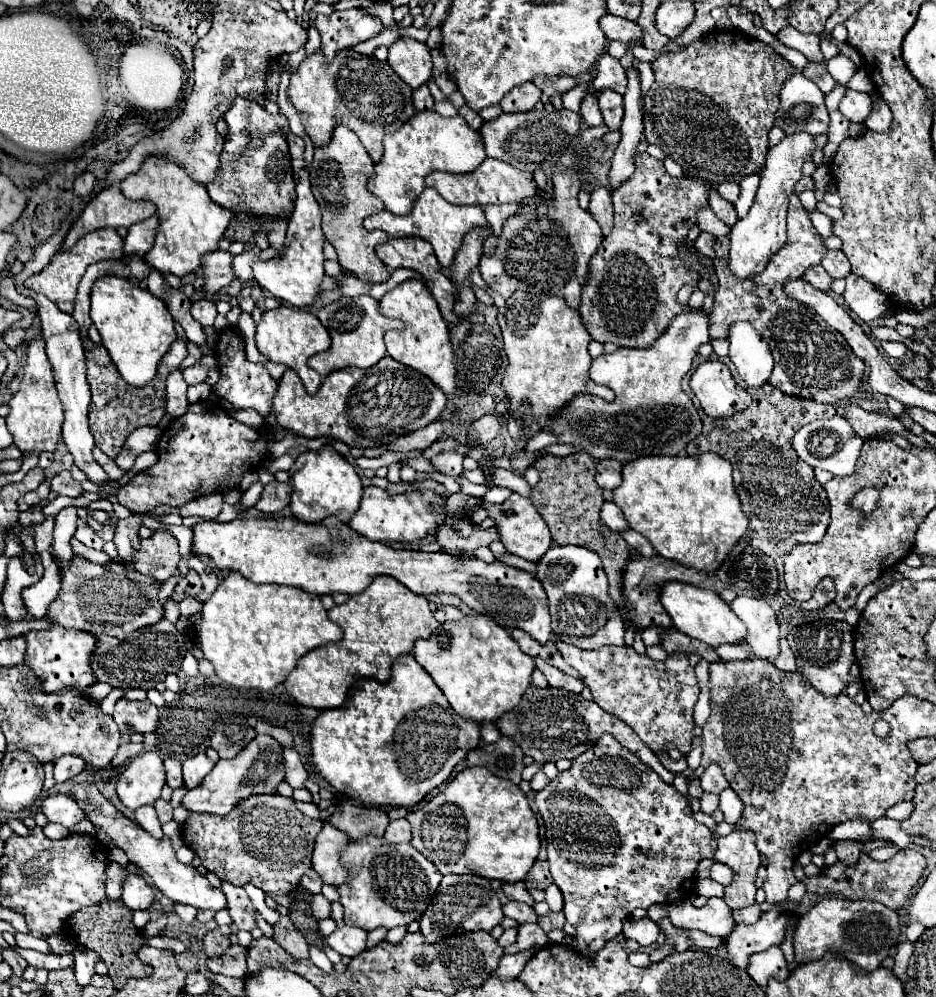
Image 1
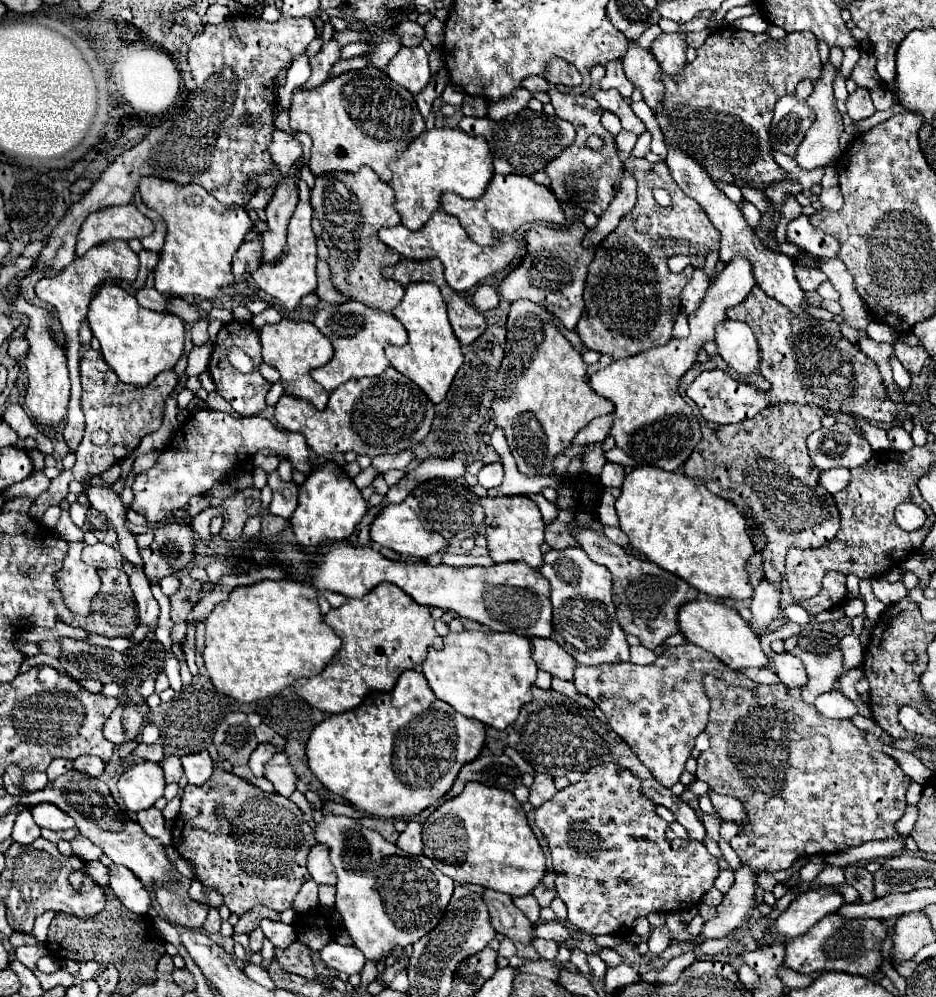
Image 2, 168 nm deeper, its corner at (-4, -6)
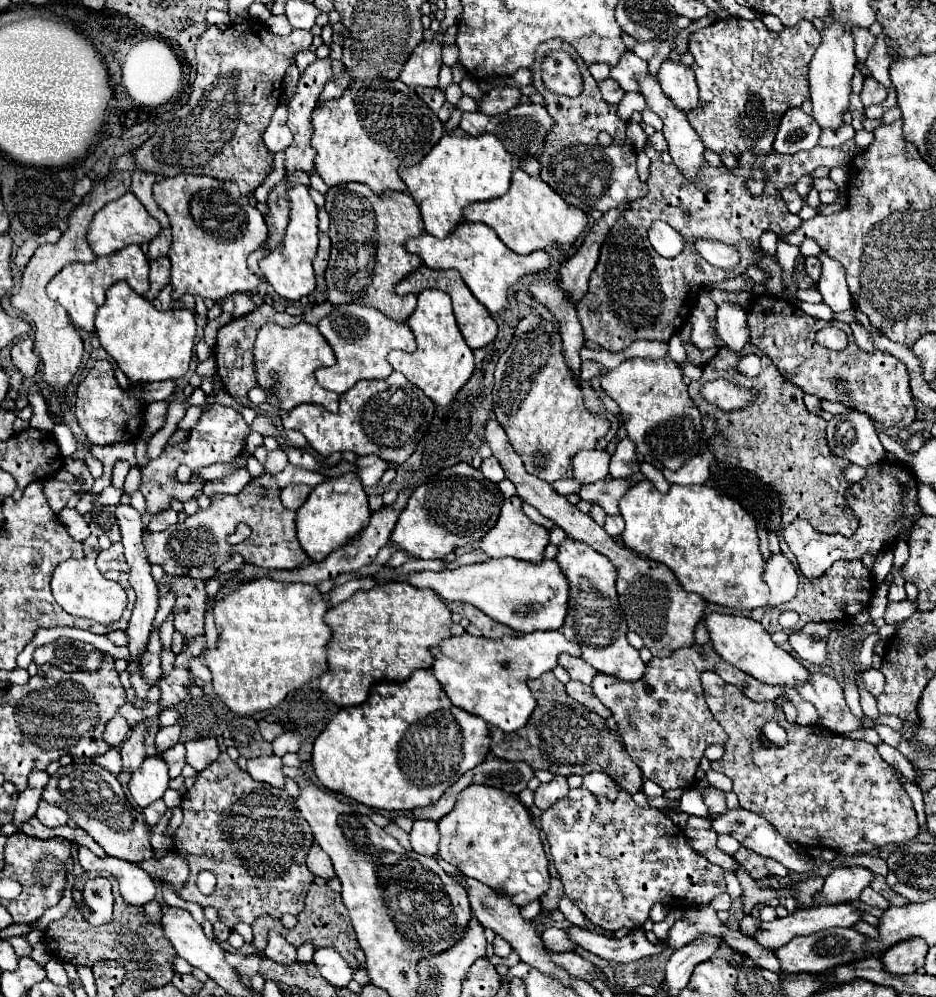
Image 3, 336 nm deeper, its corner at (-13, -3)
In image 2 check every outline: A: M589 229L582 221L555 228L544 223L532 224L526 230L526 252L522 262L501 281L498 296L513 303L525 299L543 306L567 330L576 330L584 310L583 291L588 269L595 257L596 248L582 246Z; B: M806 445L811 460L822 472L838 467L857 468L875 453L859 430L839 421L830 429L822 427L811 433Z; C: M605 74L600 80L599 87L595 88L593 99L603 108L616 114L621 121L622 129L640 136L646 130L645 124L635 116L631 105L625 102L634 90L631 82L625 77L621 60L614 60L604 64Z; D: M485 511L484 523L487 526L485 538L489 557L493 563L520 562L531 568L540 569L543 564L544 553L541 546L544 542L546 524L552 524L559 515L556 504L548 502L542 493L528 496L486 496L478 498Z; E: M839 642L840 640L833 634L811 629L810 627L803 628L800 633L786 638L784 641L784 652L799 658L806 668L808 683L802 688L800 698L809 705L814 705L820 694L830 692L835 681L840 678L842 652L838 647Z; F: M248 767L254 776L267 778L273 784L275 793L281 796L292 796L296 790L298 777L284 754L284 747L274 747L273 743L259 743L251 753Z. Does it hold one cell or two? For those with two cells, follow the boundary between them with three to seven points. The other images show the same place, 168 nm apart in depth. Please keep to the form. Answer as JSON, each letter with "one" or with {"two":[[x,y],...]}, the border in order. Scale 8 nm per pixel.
{"A":"one","B":"one","C":{"two":[[598,87],[602,89],[613,88],[623,98]]},"D":{"two":[[530,497],[538,507],[542,522],[545,525]]},"E":"one","F":{"two":[[283,753],[277,752],[267,762],[263,767],[263,776]]}}

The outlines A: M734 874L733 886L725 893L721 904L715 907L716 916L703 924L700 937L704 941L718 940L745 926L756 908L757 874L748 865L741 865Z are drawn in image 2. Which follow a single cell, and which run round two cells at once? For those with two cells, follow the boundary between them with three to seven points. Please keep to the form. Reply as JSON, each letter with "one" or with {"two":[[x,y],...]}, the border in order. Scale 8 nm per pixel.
{"A":"one"}

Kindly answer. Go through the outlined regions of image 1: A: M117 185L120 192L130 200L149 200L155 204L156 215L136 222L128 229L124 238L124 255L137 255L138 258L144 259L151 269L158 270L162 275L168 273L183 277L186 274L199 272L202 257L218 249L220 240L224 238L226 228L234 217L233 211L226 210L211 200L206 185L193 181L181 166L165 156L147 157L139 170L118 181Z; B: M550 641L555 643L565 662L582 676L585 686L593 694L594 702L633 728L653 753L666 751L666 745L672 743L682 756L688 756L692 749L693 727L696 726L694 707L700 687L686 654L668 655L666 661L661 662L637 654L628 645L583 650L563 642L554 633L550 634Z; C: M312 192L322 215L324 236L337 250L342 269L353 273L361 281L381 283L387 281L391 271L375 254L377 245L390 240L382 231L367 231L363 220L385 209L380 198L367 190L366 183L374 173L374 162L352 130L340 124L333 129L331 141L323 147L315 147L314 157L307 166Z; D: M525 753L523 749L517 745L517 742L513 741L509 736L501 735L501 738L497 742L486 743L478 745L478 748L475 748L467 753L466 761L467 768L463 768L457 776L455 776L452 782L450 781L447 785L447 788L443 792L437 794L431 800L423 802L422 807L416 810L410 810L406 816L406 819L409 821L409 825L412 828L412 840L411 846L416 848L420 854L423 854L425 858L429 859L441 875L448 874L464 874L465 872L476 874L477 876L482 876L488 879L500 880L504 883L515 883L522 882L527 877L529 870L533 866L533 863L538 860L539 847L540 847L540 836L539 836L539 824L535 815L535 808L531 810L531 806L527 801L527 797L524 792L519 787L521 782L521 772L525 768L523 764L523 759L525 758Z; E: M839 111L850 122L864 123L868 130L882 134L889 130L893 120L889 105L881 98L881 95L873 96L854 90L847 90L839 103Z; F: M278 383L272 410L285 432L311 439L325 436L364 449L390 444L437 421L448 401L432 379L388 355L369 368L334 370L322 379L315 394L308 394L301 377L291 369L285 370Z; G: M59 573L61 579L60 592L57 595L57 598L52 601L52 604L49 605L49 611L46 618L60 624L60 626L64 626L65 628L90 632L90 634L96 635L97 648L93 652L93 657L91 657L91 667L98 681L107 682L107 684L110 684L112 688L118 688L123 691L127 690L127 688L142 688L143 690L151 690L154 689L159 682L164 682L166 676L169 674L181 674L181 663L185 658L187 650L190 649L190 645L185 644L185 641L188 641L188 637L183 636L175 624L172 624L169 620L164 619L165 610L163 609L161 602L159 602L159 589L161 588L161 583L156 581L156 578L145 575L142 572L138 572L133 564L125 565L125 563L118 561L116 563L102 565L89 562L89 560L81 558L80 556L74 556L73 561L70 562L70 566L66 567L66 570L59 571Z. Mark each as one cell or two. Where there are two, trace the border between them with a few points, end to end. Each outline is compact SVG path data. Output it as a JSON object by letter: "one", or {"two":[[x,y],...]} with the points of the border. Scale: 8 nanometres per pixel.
{"A":{"two":[[156,215],[158,226],[154,235],[154,241],[144,254],[144,258]]},"B":"one","C":"one","D":{"two":[[467,767],[483,766],[497,776],[518,785]]},"E":{"two":[[873,96],[872,110],[864,120],[864,123]]},"F":"one","G":{"two":[[164,619],[142,627],[124,638],[104,633],[96,635]]}}

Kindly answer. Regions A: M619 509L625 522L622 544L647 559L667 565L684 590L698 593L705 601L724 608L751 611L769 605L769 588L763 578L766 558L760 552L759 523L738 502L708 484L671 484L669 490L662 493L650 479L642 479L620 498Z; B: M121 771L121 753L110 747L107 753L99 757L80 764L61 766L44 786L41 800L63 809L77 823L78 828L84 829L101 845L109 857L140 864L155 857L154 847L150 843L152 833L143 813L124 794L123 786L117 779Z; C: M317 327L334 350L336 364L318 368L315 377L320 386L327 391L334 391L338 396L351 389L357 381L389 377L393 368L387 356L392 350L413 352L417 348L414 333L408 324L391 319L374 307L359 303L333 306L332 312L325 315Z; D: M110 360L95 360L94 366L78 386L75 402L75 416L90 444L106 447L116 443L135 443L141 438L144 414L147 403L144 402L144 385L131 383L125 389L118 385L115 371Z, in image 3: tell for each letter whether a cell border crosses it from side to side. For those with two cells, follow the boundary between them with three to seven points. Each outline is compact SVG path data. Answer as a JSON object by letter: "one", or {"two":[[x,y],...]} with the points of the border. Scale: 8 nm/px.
{"A":"one","B":{"two":[[88,760],[99,764],[116,776]]},"C":"one","D":"one"}

